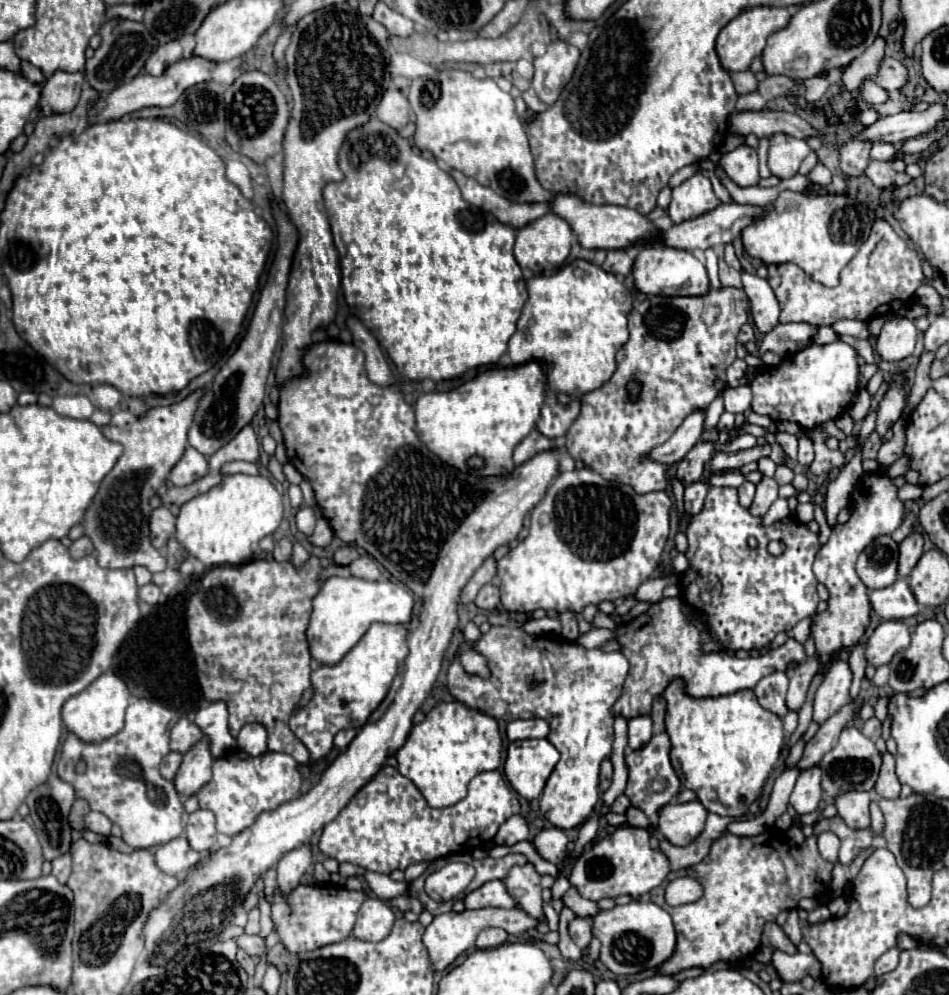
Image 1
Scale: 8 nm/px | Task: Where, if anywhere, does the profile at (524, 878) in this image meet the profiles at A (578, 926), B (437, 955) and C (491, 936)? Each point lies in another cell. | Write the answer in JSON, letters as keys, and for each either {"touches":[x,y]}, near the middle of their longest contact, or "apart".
{"A":"apart","B":{"touches":[526,913]},"C":"apart"}

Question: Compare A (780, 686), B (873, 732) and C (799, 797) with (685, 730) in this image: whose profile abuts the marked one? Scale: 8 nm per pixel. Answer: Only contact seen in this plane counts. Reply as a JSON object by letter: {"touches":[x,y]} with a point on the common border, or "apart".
{"A":{"touches":[762,706]},"B":"apart","C":"apart"}

